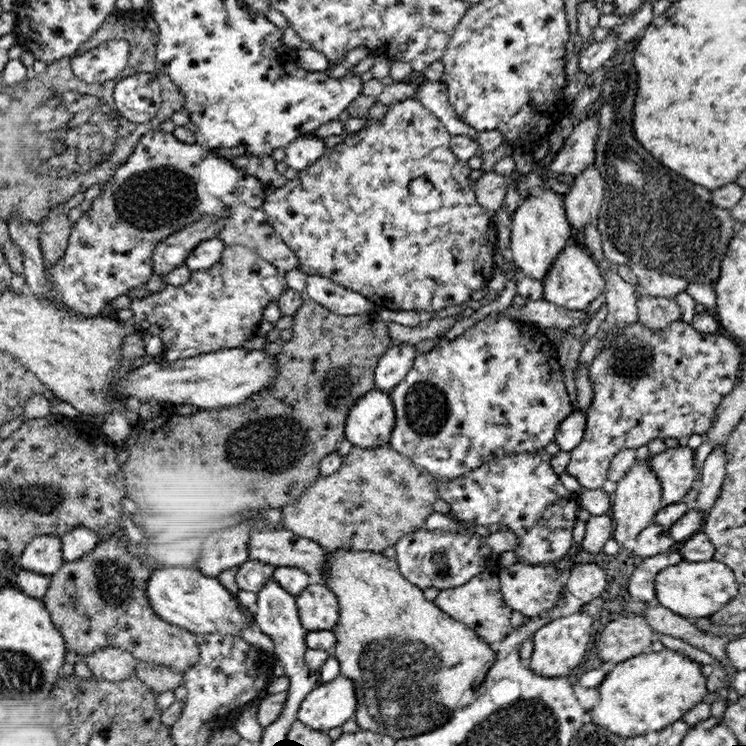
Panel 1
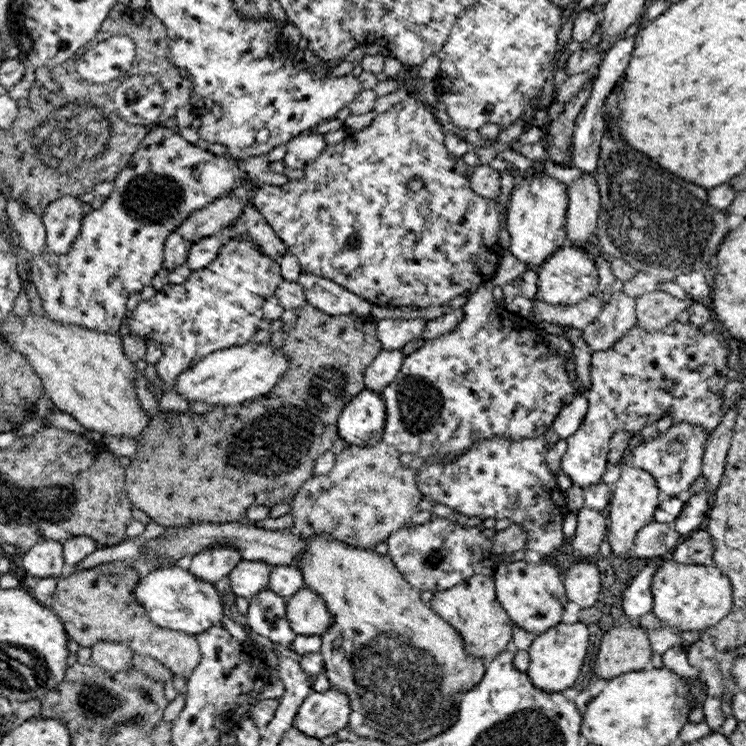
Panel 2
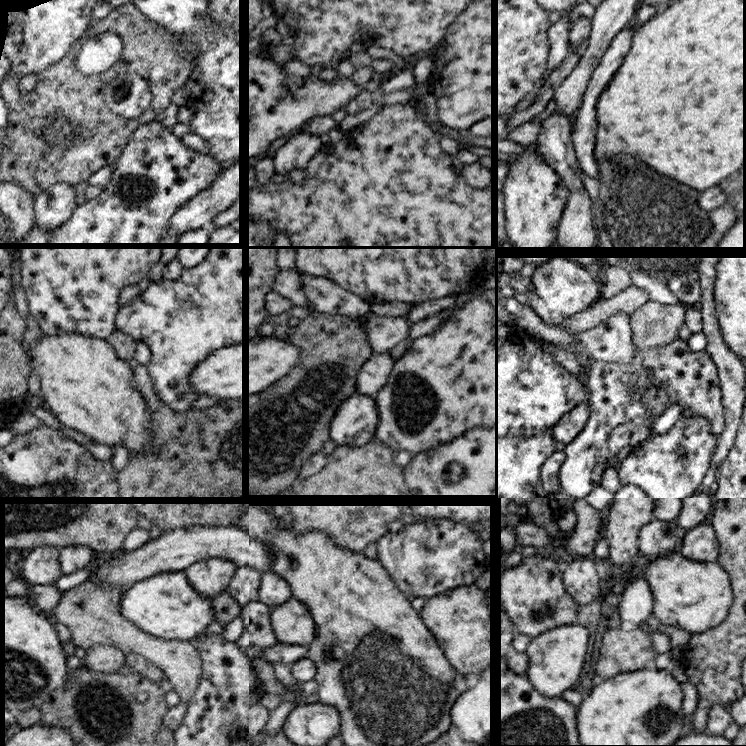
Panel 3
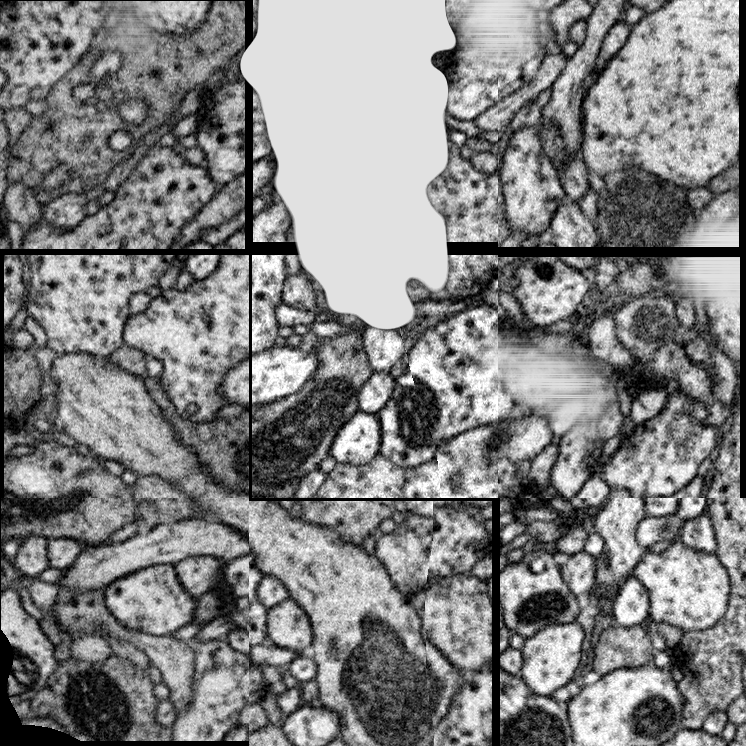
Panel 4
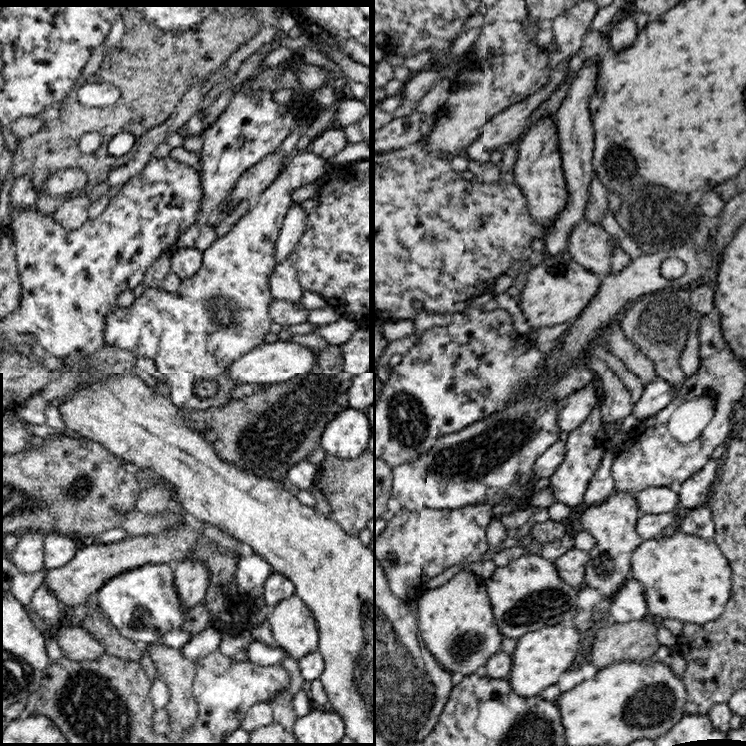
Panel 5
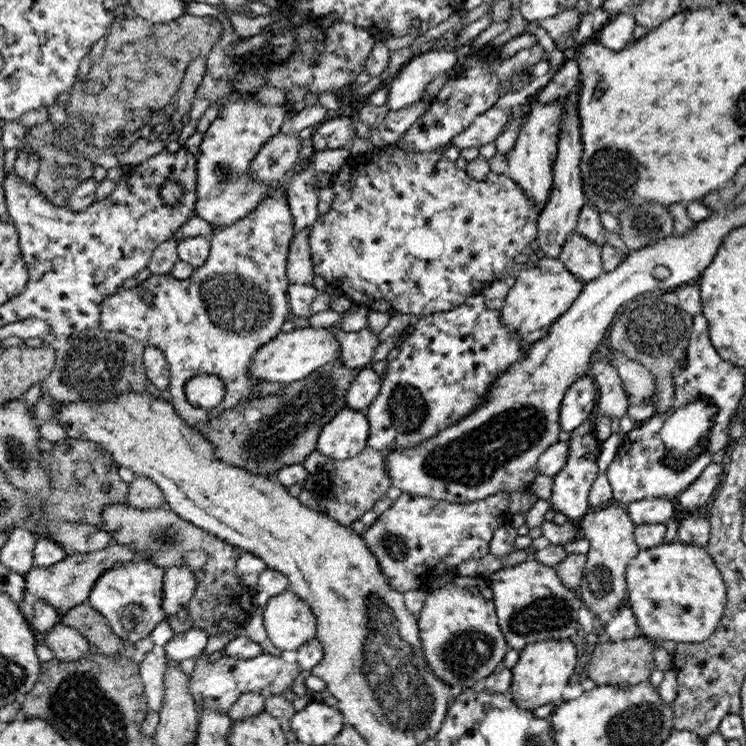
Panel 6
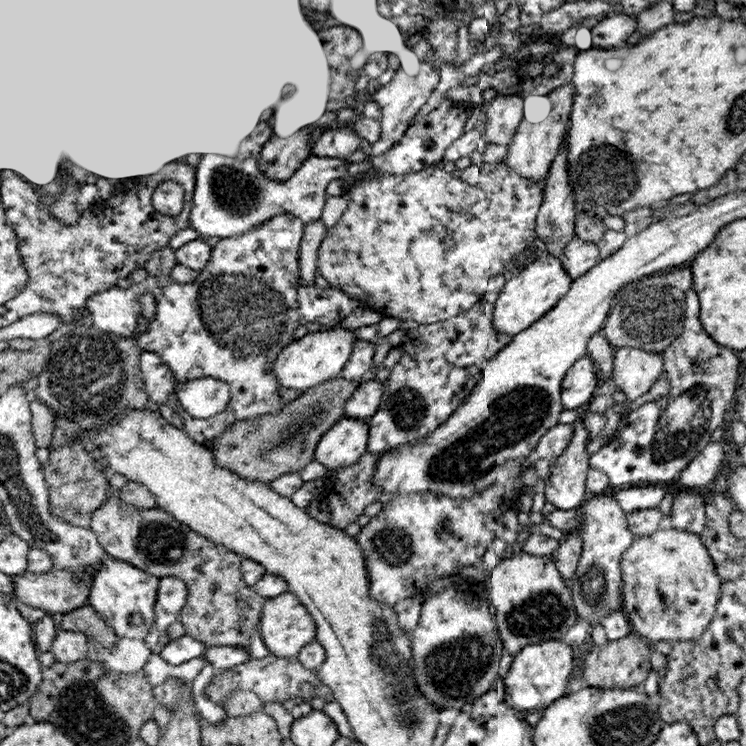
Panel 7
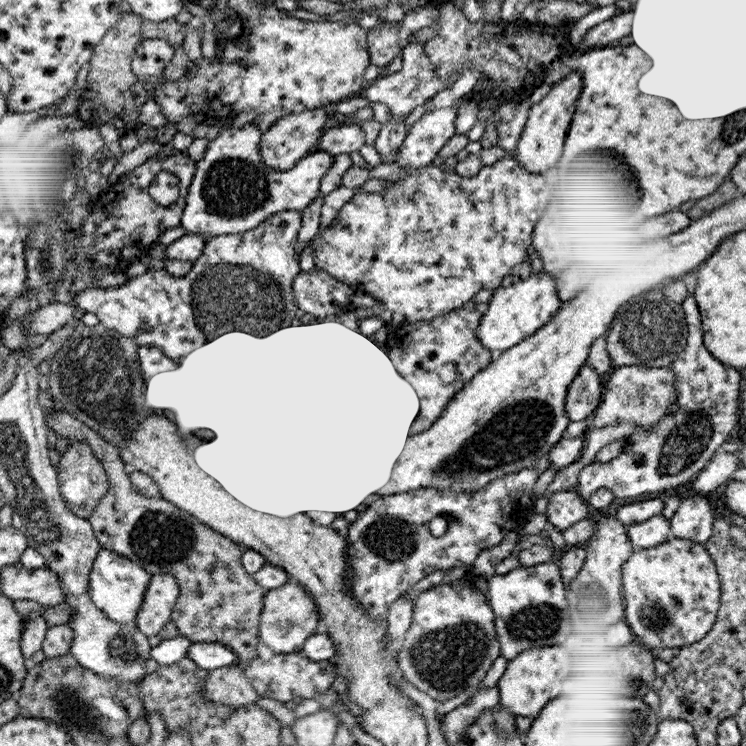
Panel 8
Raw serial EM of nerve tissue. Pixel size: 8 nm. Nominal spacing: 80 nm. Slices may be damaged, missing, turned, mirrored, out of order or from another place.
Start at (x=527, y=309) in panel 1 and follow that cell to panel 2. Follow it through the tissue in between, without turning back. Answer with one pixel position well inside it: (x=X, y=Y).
(x=579, y=316)

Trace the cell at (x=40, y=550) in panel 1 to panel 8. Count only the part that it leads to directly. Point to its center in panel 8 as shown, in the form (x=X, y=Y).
(x=9, y=544)

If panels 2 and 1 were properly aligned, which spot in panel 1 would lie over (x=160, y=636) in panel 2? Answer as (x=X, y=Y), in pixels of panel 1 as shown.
(x=155, y=638)

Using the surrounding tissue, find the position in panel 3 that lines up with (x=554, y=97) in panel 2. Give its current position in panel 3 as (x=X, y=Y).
(x=550, y=95)

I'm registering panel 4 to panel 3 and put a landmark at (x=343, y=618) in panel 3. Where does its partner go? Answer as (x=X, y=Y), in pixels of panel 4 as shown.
(x=345, y=618)

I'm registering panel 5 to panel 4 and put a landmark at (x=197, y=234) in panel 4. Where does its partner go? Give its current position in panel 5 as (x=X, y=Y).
(x=192, y=238)

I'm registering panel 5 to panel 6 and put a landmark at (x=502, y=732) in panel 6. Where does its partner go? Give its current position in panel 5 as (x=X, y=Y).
(x=496, y=724)

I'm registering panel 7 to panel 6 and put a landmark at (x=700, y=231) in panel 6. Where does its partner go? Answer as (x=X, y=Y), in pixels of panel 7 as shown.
(x=697, y=221)

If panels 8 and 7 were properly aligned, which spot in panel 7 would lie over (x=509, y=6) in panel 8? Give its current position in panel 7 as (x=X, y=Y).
(x=503, y=4)

